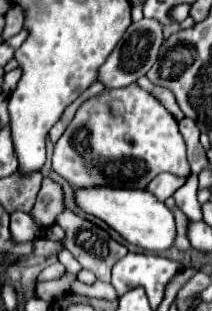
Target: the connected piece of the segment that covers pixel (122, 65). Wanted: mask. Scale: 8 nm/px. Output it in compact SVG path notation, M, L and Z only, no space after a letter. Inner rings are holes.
M142 18L136 24L130 24L130 28L124 32L122 40L116 44L108 60L98 70L98 82L104 84L104 88L124 88L134 84L140 76L146 76L146 72L154 66L158 58L158 50L162 44L162 26L154 18Z

